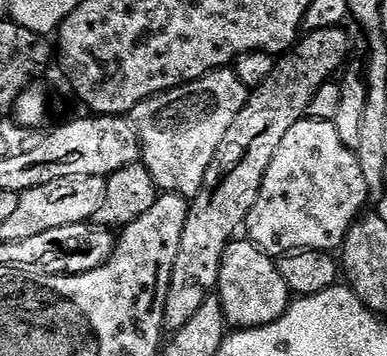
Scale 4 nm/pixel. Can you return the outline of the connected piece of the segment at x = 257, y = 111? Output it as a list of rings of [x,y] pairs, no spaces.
[[[334,26],[304,33],[299,41],[276,61],[273,72],[268,78],[250,91],[247,106],[241,108],[241,112],[237,112],[229,132],[225,132],[225,140],[221,140],[217,148],[217,156],[213,156],[213,164],[209,164],[203,189],[190,199],[185,232],[181,232],[181,248],[177,248],[177,260],[173,260],[173,272],[169,276],[169,288],[165,296],[164,331],[174,332],[185,328],[189,319],[201,309],[201,304],[205,304],[205,300],[216,293],[225,248],[228,242],[238,235],[235,234],[238,230],[240,233],[253,204],[257,204],[257,196],[261,192],[261,184],[269,168],[269,160],[273,160],[273,152],[277,152],[285,132],[289,132],[293,124],[297,124],[305,117],[315,93],[336,77],[335,73],[342,68],[343,61],[351,50],[351,38],[345,31],[346,29]]]

